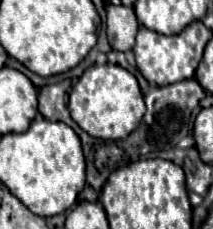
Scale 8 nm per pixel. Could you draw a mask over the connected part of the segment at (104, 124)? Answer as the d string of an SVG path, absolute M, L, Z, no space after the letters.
M117 64L89 66L69 94L71 118L93 138L123 140L145 116L145 102L137 78Z

